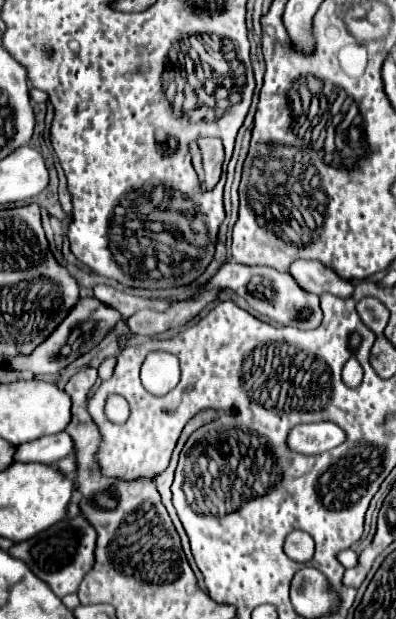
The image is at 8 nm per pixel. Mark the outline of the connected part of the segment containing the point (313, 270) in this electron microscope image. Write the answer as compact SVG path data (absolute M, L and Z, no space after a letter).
M295 260L289 268L289 274L301 288L317 296L329 292L339 298L351 298L355 290L349 280L339 278L331 268L323 266L317 260Z

